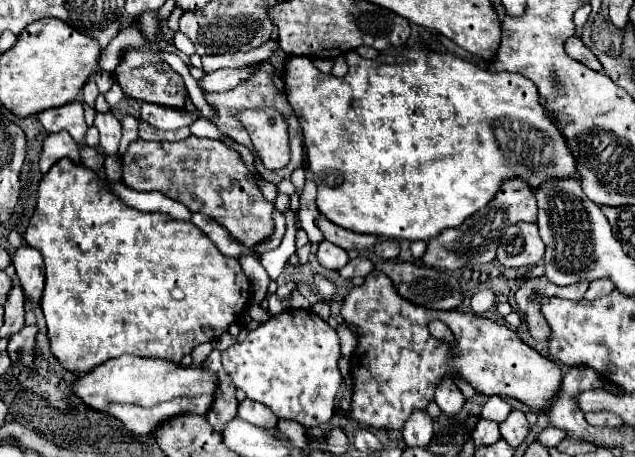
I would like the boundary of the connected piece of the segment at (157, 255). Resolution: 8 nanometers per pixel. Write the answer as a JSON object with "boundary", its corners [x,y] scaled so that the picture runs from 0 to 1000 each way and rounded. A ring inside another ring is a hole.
{"boundary":[[[113,352],[88,357],[66,387],[57,462],[38,523],[69,562],[72,628],[63,672],[72,694],[82,772],[117,821],[139,821],[170,786],[198,772],[283,794],[309,755],[337,746],[359,724],[397,659],[394,615],[375,567],[350,558],[321,505],[261,466],[224,466],[195,449],[161,405],[148,374]]]}

